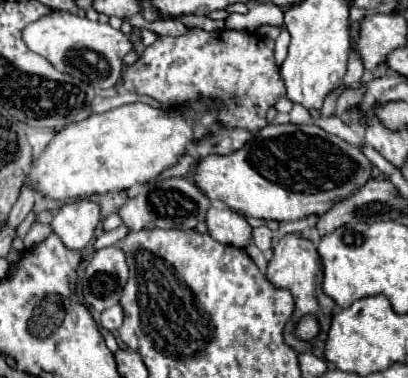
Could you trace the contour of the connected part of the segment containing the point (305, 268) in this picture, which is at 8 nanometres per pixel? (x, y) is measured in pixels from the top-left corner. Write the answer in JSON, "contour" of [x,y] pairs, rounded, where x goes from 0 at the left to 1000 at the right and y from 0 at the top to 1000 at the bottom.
{"contour":[[[701,619],[686,630],[686,640],[676,646],[672,656],[672,672],[657,693],[657,709],[652,709],[652,735],[676,757],[676,762],[701,762],[716,772],[721,783],[721,825],[706,847],[706,857],[696,862],[696,905],[725,926],[725,937],[740,937],[760,921],[760,910],[740,905],[725,894],[721,884],[721,862],[725,852],[750,836],[750,831],[770,831],[779,841],[789,841],[784,831],[784,810],[779,810],[779,794],[770,783],[770,751],[775,751],[775,725],[784,714],[784,677],[775,667],[775,651],[760,640],[760,635],[745,635],[745,630],[730,630],[721,619]]]}

